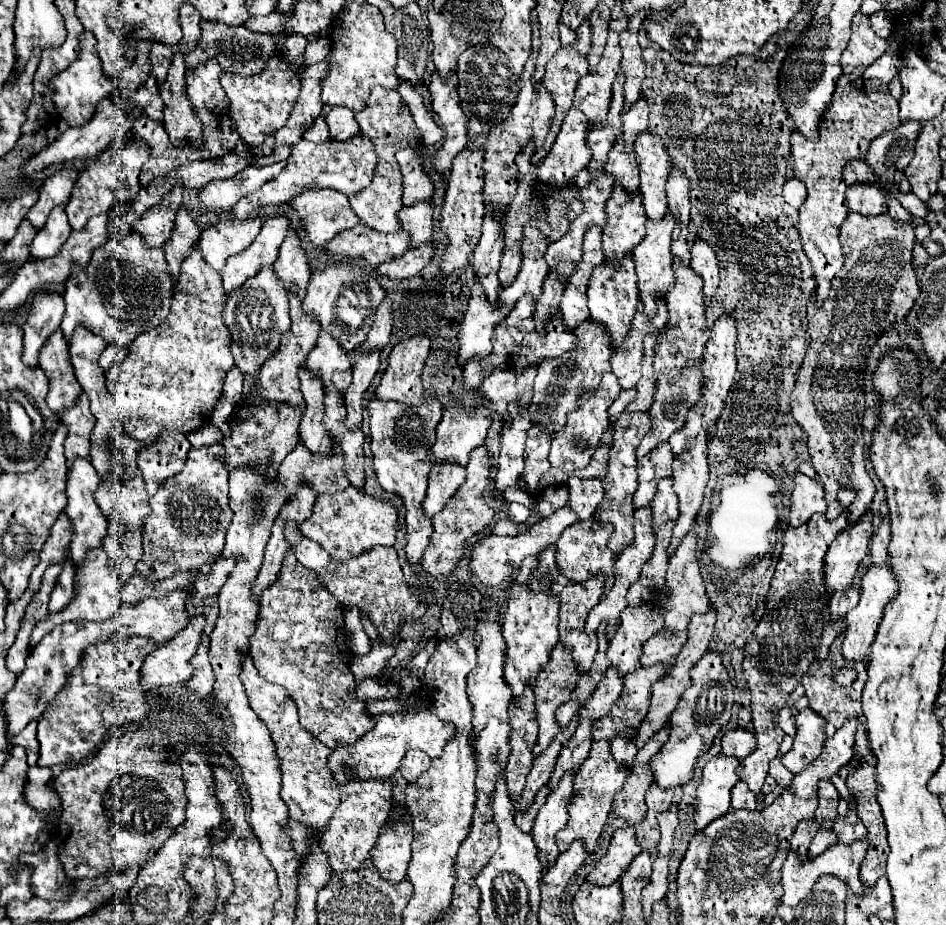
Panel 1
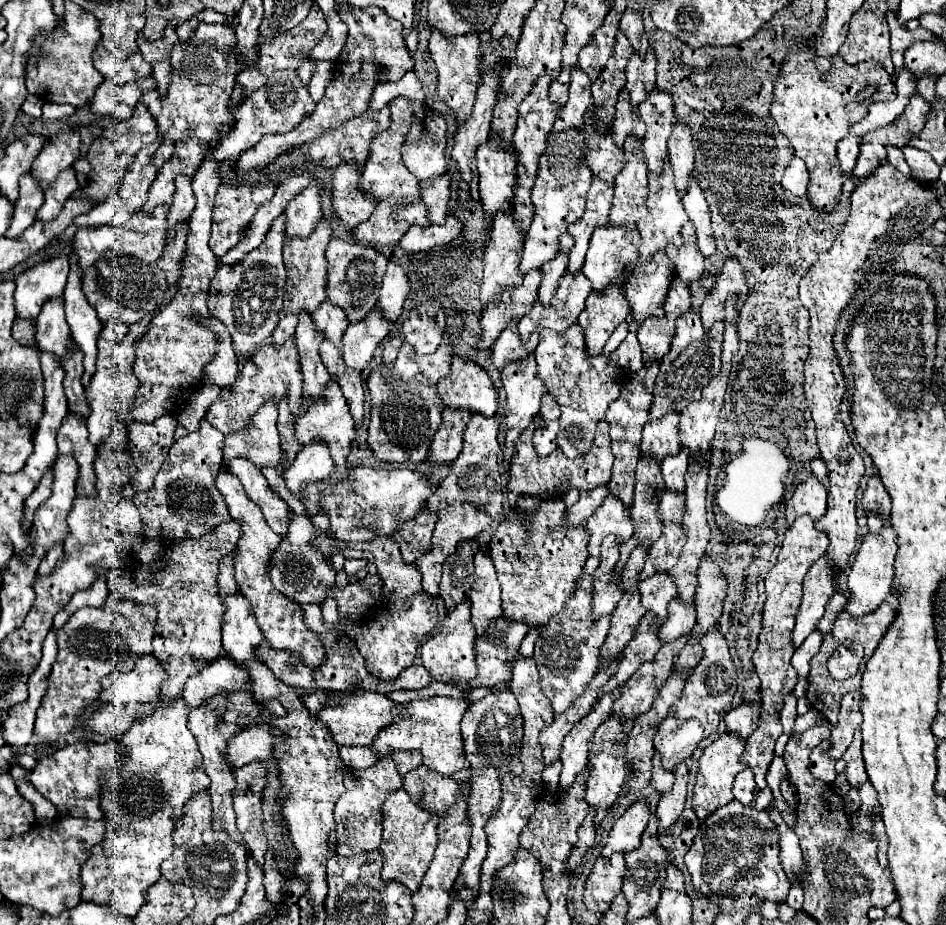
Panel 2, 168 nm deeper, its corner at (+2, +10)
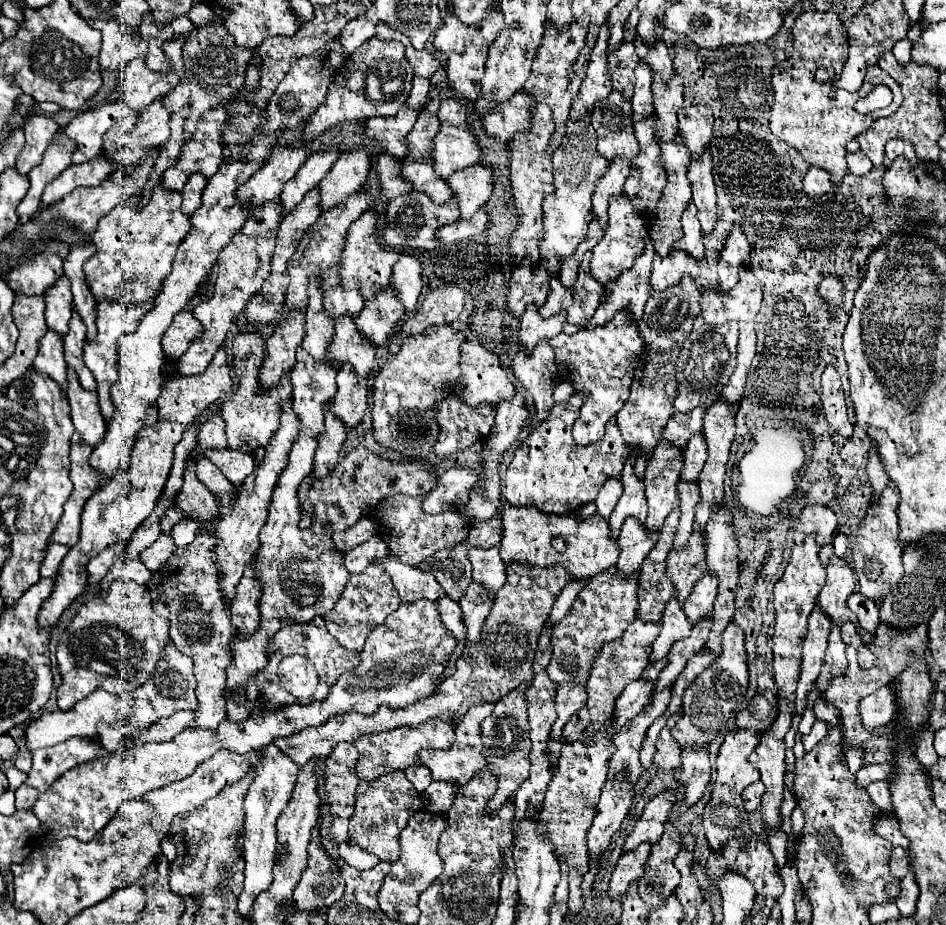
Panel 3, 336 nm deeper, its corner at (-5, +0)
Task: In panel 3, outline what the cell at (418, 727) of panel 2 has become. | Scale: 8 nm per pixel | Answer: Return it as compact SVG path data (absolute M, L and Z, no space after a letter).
M479 704L475 708L469 708L467 716L461 720L459 726L455 726L455 734L457 740L449 750L423 750L419 752L421 756L421 764L425 764L431 774L433 780L443 780L443 782L451 782L451 784L467 784L467 780L471 780L473 772L483 768L485 758L483 758L483 740L481 740L481 722L491 716L495 704Z

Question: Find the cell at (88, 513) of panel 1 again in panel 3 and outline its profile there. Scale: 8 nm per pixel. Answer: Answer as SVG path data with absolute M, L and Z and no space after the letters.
M67 368L67 382L67 400L71 404L71 422L75 428L71 442L87 442L95 446L103 440L105 432L105 420L95 404L95 392L85 390L71 368Z

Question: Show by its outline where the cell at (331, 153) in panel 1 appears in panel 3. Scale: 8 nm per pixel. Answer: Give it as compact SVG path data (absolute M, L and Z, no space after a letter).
M403 104L395 116L387 116L387 118L379 116L379 118L367 120L367 136L375 138L385 152L397 158L405 158L407 134L411 132L415 120L417 120L417 110L407 108Z

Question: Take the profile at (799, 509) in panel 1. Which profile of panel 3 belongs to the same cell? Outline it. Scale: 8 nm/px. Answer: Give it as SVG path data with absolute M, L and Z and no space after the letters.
M813 504L807 506L799 516L797 530L803 534L811 534L819 546L833 544L833 534L837 528L837 516L829 506Z

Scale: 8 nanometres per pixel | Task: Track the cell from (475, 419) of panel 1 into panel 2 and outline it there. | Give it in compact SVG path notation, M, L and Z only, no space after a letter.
M458 356L452 358L450 374L438 382L438 394L444 406L468 408L486 418L498 408L498 396L488 374L474 362Z

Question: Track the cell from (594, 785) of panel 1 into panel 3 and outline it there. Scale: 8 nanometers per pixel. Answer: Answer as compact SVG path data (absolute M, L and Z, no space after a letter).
M667 688L663 692L657 692L653 696L653 702L635 720L627 722L613 736L613 742L615 742L617 750L615 750L615 754L609 762L609 778L613 778L617 772L629 768L629 772L631 772L629 780L637 782L637 778L643 772L643 766L639 762L639 750L641 750L643 740L645 740L647 728L655 722L655 718L659 718L665 712L665 708L669 706L669 698L671 698L671 688Z

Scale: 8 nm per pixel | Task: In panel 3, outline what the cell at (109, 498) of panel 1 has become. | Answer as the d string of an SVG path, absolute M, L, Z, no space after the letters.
M155 298L147 300L147 304L139 302L139 304L129 304L129 306L121 300L101 300L101 302L97 302L97 320L95 320L97 336L93 340L85 340L83 362L91 370L91 374L95 376L97 402L99 402L99 408L101 408L101 414L103 414L105 420L111 420L111 412L115 410L115 406L111 404L111 384L115 384L115 380L117 380L117 366L119 366L117 344L119 344L119 338L127 332L135 332L141 318L149 310L153 310L153 306L155 306Z

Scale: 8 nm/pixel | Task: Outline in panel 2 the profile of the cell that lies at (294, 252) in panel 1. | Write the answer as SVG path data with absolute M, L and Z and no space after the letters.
M312 180L286 208L286 238L308 238L316 228L320 212L320 192L322 184Z

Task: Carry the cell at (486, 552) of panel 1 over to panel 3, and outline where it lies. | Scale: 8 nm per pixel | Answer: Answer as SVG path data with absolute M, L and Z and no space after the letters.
M609 478L609 480L603 484L603 488L601 488L601 492L599 492L597 500L595 500L597 512L599 512L603 518L609 518L611 512L613 512L613 508L615 508L615 504L619 502L619 496L621 496L621 494L623 494L621 480Z

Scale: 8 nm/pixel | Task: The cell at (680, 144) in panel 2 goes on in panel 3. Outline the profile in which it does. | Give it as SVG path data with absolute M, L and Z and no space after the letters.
M705 104L683 106L679 110L679 130L691 156L695 158L699 152L703 152L703 144L709 144L711 140L713 110Z

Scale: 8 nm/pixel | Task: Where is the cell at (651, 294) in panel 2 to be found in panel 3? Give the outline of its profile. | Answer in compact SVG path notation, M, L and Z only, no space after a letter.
M671 250L665 258L655 256L653 258L653 276L651 276L653 294L677 284L685 272L689 272L691 276L697 276L697 272L699 272L697 260L693 256L689 256L687 252Z

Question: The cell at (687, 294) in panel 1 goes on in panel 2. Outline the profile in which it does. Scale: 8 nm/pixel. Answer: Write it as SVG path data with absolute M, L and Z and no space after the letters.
M686 222L682 226L682 246L668 246L666 256L674 264L674 278L680 278L682 282L690 284L702 278L704 274L704 258L700 258L700 252L696 250L696 234L692 230L692 224Z

